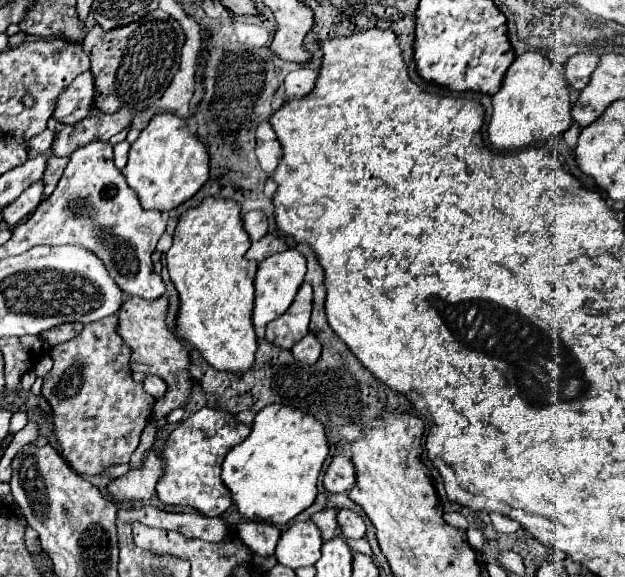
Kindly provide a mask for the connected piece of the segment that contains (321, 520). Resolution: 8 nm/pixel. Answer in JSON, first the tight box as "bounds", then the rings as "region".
{"bounds":[311,507,341,541],"region":[[[333,507],[333,509],[323,509],[323,511],[319,511],[319,513],[315,513],[313,517],[311,517],[311,521],[323,531],[321,535],[323,535],[323,541],[329,541],[329,539],[333,539],[335,535],[339,535],[341,533],[341,529],[339,529],[339,523],[337,523],[337,507]]]}

